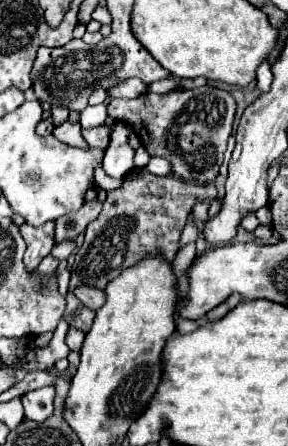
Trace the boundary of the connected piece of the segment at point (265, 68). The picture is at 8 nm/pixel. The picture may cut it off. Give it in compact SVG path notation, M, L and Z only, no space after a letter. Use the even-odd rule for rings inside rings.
M263 62L257 70L257 88L259 88L259 96L265 94L271 86L271 66L269 62Z

